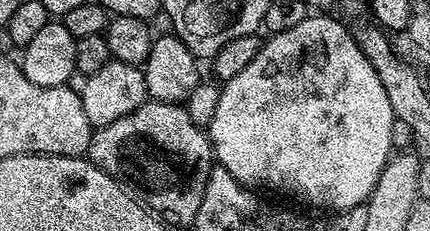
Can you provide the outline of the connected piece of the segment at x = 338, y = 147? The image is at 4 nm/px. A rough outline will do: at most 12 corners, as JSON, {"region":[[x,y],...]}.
{"region":[[304,18],[223,83],[219,169],[364,206],[393,116],[353,31]]}

